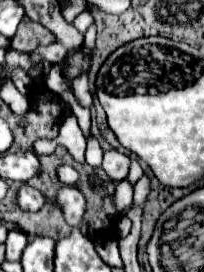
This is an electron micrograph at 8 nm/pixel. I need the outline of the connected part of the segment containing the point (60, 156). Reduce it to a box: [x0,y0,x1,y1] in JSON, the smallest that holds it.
[28,148,74,198]

